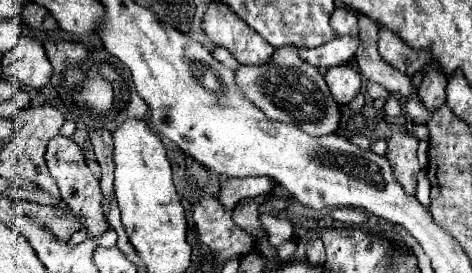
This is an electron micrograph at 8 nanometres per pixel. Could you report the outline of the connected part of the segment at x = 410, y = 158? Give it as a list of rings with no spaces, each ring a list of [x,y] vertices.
[[[396,132],[388,140],[388,162],[392,164],[396,180],[406,188],[408,194],[416,192],[416,174],[420,172],[416,150],[418,138],[408,132]]]

